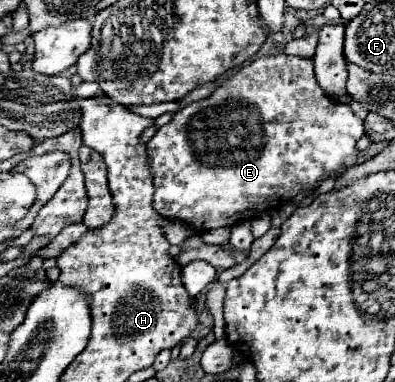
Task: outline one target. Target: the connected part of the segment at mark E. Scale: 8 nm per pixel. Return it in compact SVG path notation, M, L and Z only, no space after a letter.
M267 55L267 57L259 57L251 63L245 63L231 79L227 79L211 97L203 99L203 101L195 101L183 109L179 109L173 119L163 125L161 129L157 129L157 133L153 135L153 139L145 145L149 151L149 169L153 171L153 187L155 187L155 195L153 195L153 209L165 217L165 219L173 219L173 221L181 221L189 227L193 227L197 233L203 231L211 231L211 229L219 229L219 227L231 227L235 223L253 219L257 211L261 211L261 205L279 205L283 201L293 199L295 195L299 195L301 191L307 189L315 189L319 187L321 181L325 181L327 173L339 175L345 169L353 167L357 163L357 159L361 157L361 151L357 151L357 141L363 137L363 121L357 119L353 115L353 111L343 105L343 103L335 103L333 99L329 99L325 95L325 91L321 91L315 73L313 73L313 59L303 59L303 57L289 57L289 55Z

